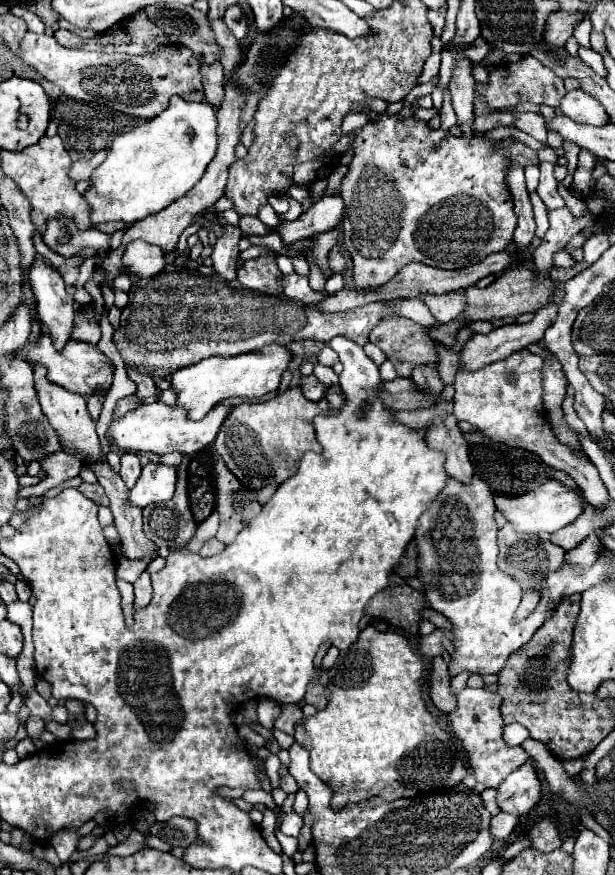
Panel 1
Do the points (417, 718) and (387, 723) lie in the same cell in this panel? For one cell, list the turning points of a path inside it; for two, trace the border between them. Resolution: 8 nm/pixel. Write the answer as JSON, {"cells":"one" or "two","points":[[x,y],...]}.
{"cells":"one","points":[[402,720]]}

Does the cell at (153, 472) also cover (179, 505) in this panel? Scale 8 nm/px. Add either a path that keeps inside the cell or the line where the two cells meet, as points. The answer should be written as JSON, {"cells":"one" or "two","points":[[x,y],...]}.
{"cells":"two","points":[[141,510],[150,507],[151,504],[161,503],[164,501],[168,501],[168,499],[172,499],[175,493],[175,486],[177,485],[177,468]]}

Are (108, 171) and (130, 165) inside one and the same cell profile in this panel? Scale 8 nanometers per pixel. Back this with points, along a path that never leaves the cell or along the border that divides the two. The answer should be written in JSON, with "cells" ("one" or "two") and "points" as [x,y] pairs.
{"cells":"one","points":[[119,172]]}

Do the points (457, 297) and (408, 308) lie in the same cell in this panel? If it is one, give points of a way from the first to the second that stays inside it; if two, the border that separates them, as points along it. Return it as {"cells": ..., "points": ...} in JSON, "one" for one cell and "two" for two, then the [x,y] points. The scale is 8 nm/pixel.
{"cells":"two","points":[[419,297],[428,306],[429,311],[433,314],[433,316],[435,317],[435,319],[437,319],[438,322]]}

